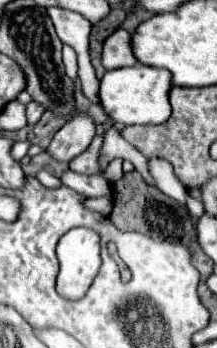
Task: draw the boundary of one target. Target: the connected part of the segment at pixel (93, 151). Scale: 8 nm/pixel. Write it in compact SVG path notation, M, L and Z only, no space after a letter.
M95 136L91 146L81 152L77 158L73 158L71 162L71 170L79 172L79 174L97 174L99 172L99 150L103 144L103 136Z

